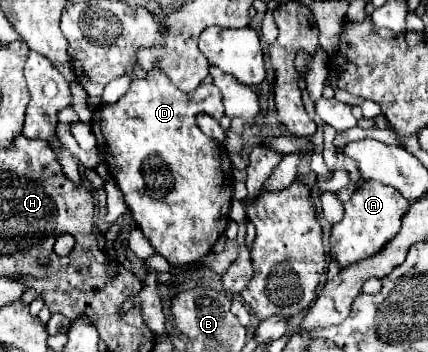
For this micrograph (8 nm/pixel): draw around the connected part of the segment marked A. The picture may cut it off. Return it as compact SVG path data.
M367 180L353 196L345 202L345 216L341 222L331 226L331 260L341 268L359 262L363 258L373 256L381 250L401 228L401 218L407 212L407 200L403 200L401 192L391 186L379 184L375 180Z

